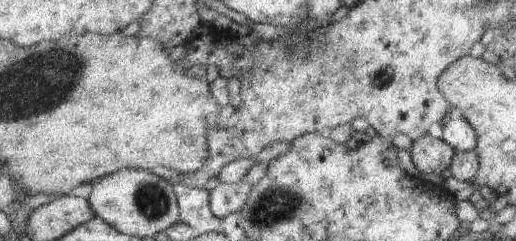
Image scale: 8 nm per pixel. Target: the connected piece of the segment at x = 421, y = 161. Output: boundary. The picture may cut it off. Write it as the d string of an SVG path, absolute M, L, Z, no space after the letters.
M428 135L413 141L410 148L413 163L420 172L426 174L444 173L450 169L457 152L443 140L436 140Z

